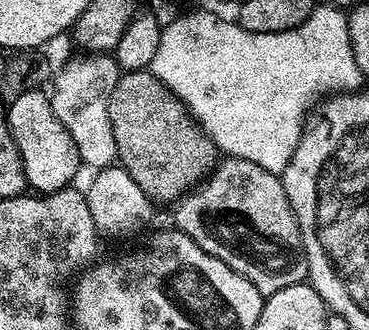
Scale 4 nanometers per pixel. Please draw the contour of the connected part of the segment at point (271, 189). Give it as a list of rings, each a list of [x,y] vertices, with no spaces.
[[[223,158],[209,179],[185,196],[173,211],[173,226],[177,230],[192,237],[192,241],[196,241],[196,245],[200,245],[200,249],[204,249],[212,257],[224,261],[228,269],[252,281],[252,285],[256,285],[263,297],[280,293],[280,289],[288,289],[288,285],[307,282],[310,270],[302,244],[302,234],[288,201],[288,193],[284,193],[284,185],[275,172],[247,159]]]

